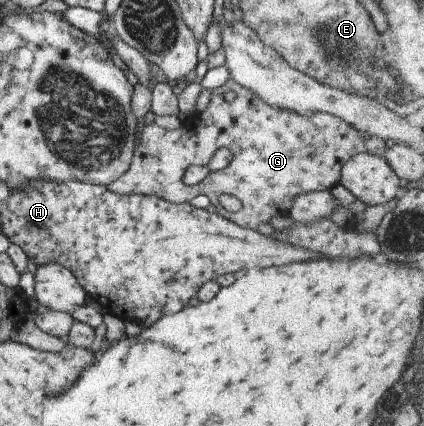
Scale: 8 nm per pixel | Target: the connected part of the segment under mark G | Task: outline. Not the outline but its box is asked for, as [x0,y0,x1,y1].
[106,76,387,231]

